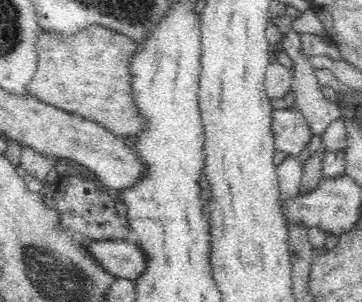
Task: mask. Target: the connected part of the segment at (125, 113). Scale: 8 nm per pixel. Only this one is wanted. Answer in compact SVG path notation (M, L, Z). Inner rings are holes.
M91 25L83 31L83 35L79 33L75 37L65 37L61 33L41 33L37 43L39 69L29 85L29 93L43 103L99 123L111 133L127 138L141 135L148 123L140 115L133 98L129 73L129 63L134 59L132 54L138 51L140 45L113 31ZM101 51L105 53L105 61L101 59Z

